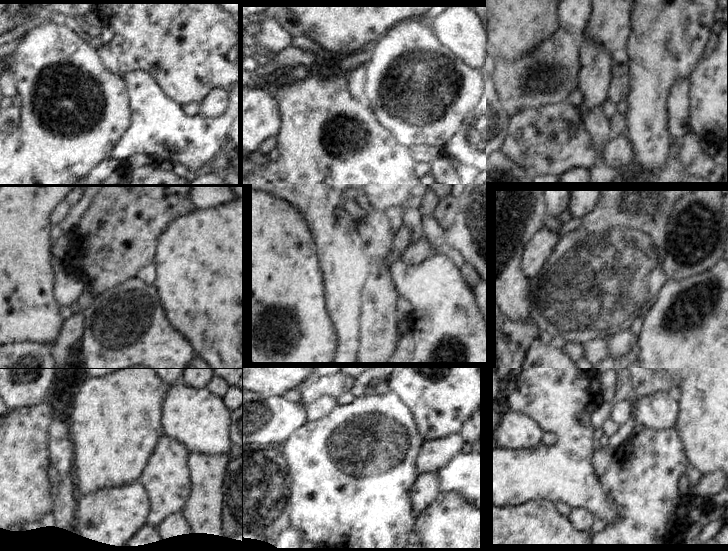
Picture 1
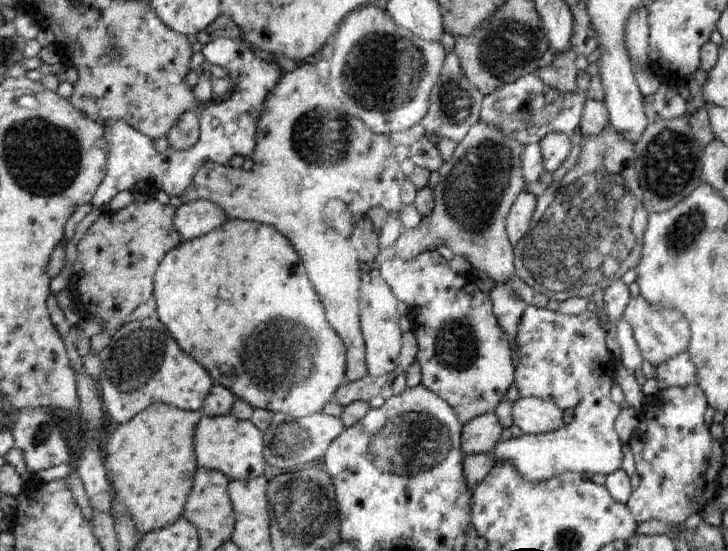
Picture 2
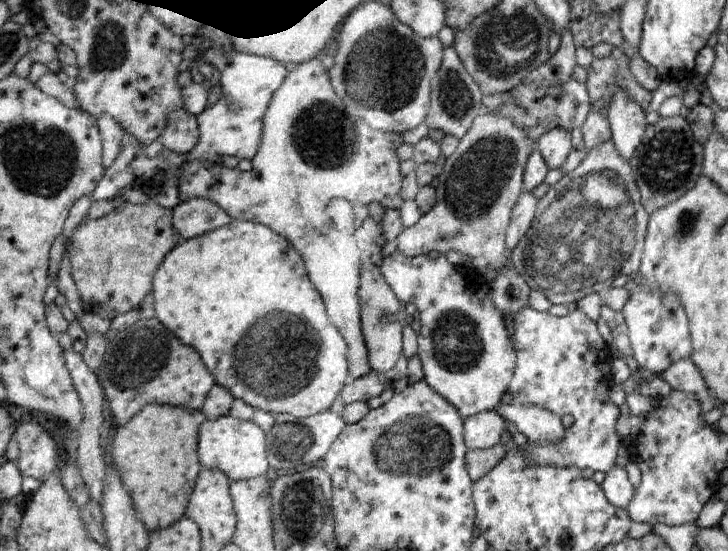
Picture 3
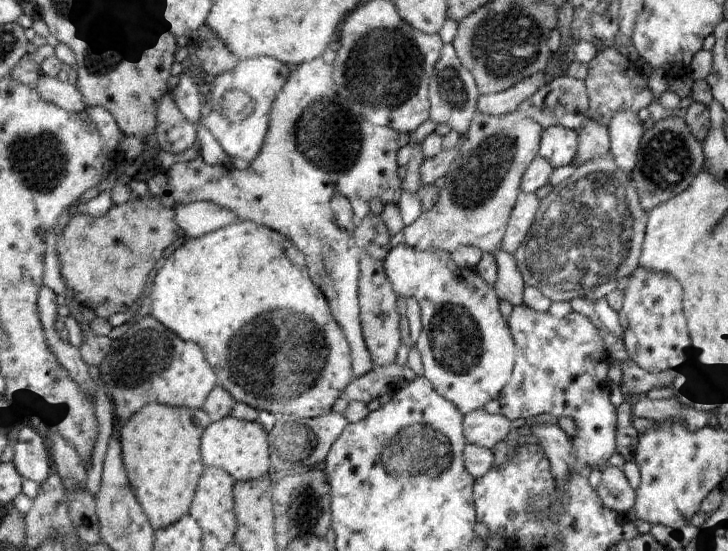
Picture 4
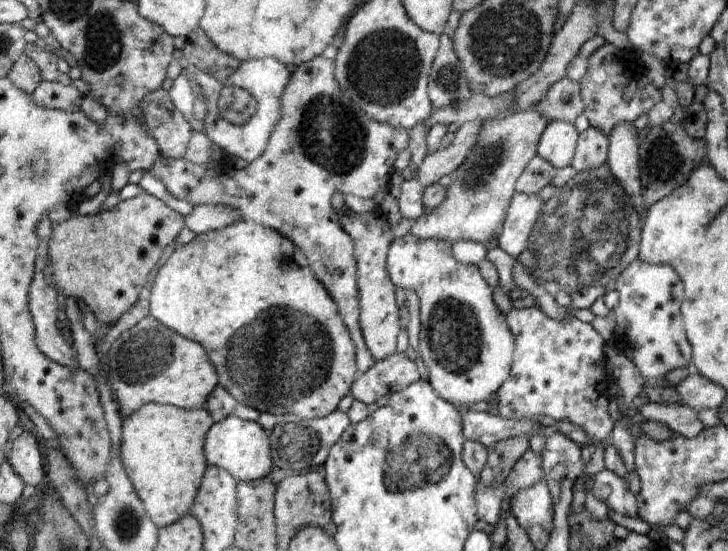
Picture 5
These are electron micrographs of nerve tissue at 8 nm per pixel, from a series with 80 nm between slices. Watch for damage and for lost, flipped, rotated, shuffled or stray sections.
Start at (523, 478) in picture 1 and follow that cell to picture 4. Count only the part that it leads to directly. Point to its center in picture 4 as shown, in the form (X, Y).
(562, 368)

